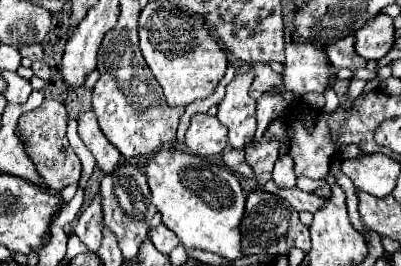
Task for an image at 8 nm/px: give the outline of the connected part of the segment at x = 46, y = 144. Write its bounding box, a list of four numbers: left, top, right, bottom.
[16,100,82,192]

